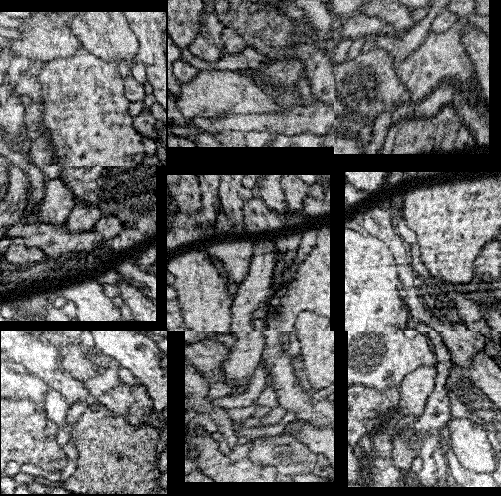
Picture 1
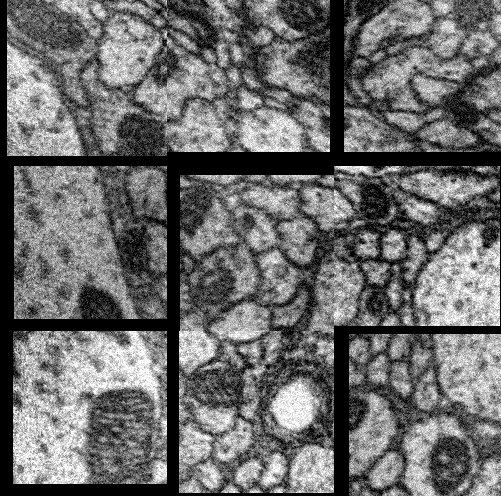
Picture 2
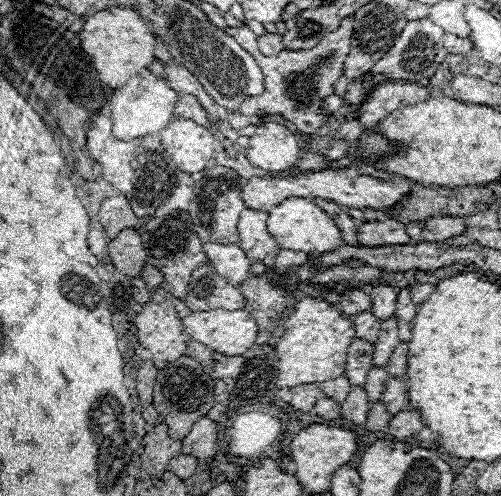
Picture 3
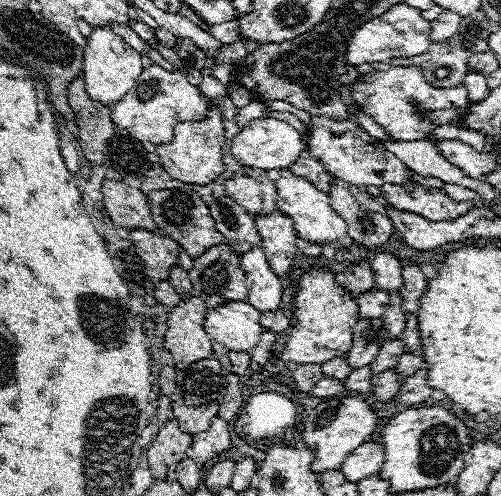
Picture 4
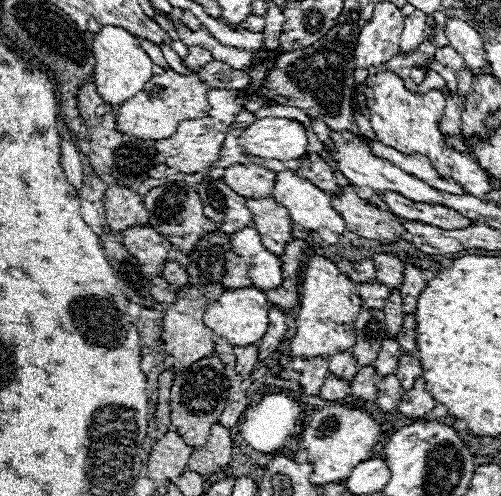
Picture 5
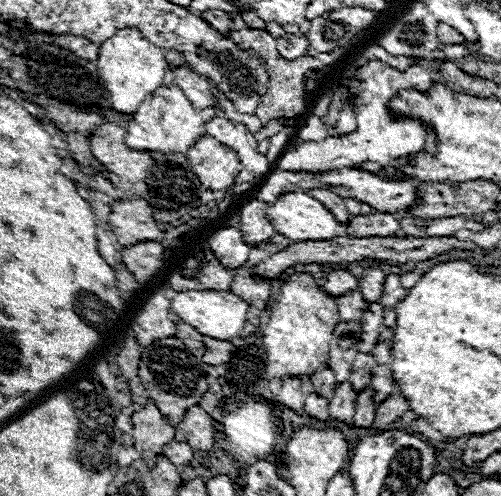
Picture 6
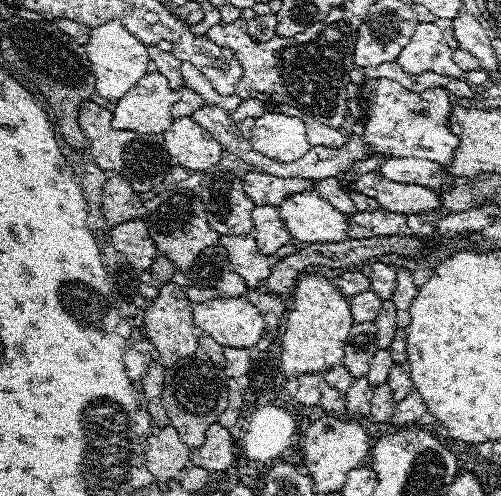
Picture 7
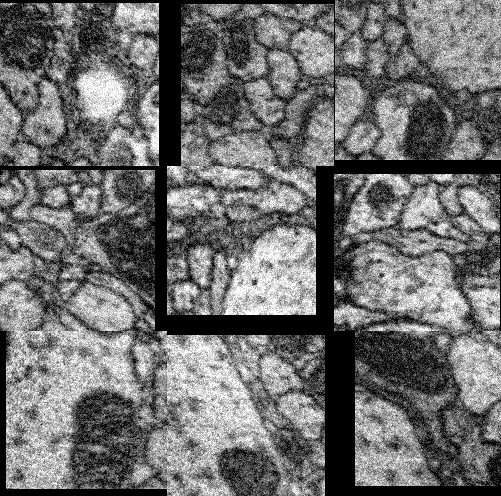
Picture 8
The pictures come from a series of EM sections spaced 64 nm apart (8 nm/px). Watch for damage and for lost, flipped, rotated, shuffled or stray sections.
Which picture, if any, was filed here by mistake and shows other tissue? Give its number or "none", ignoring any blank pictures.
1

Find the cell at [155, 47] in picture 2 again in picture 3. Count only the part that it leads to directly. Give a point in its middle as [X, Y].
[119, 43]

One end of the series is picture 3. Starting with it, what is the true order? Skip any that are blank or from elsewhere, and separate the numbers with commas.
3, 6, 7, 8, 5, 4, 2

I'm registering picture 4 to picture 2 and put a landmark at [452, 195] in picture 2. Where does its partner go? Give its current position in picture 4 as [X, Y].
[440, 211]

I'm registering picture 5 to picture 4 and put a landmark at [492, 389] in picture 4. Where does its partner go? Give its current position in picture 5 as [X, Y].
[493, 398]

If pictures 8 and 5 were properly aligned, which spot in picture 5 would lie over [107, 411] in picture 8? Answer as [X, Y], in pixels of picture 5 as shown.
[114, 420]

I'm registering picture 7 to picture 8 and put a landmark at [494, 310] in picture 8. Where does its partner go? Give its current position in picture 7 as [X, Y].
[492, 149]

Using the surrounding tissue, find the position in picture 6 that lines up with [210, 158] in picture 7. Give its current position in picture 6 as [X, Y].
[231, 178]

